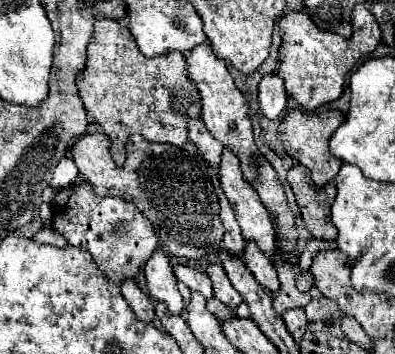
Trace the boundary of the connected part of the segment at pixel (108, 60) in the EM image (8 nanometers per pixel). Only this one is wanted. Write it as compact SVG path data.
M98 20L88 46L84 72L78 74L78 92L86 112L112 140L116 164L124 162L124 142L130 134L142 134L150 142L182 146L188 138L188 118L200 116L200 96L186 76L186 60L180 52L144 58L132 34L118 20Z

